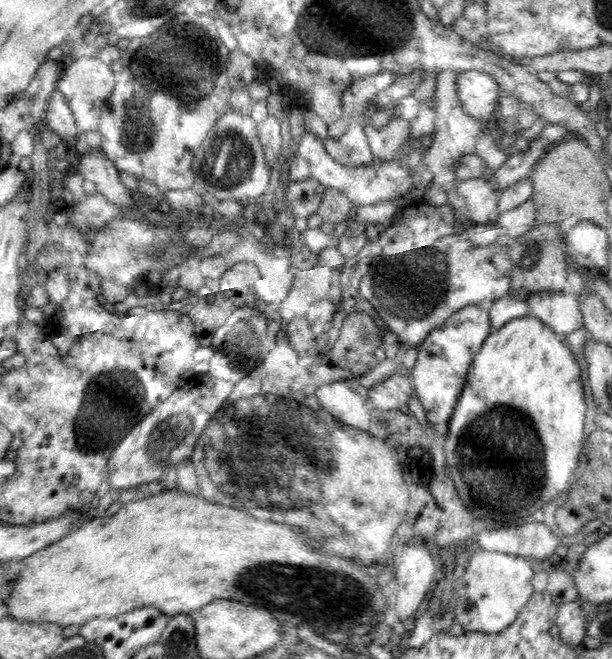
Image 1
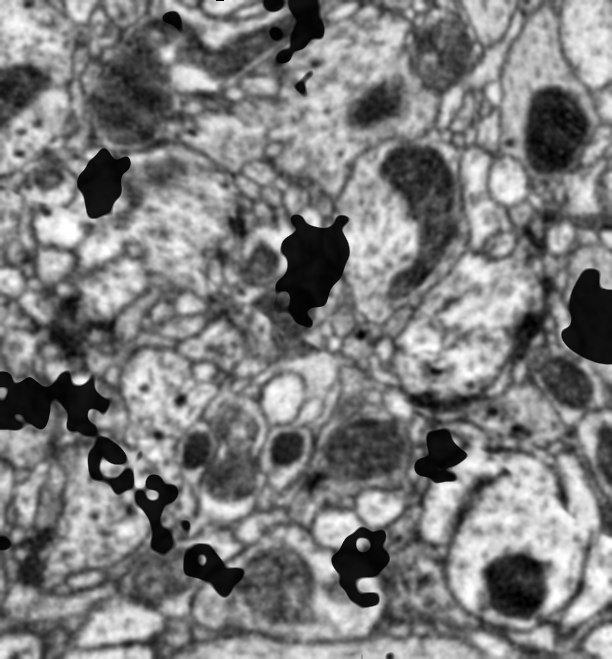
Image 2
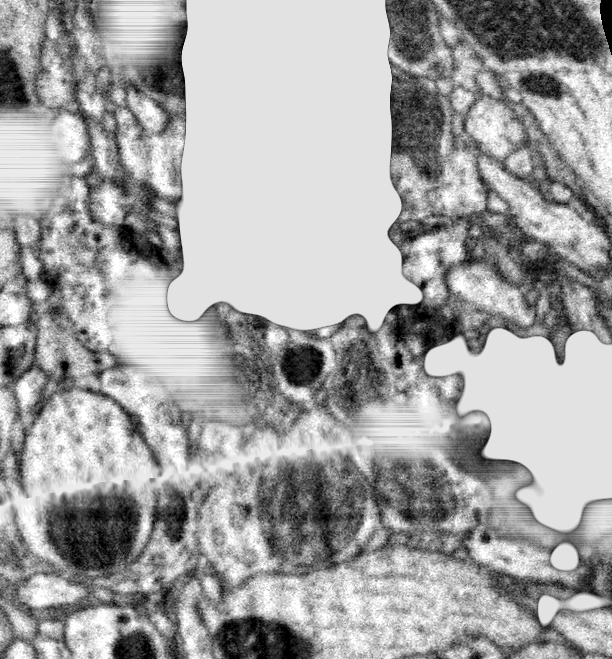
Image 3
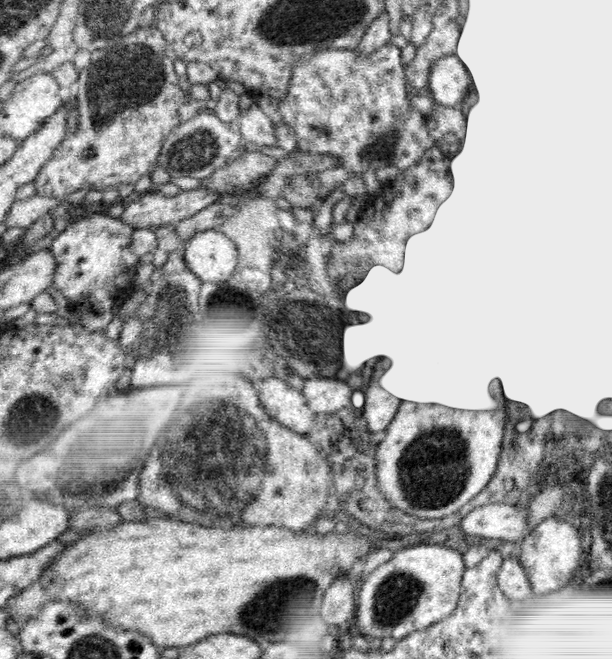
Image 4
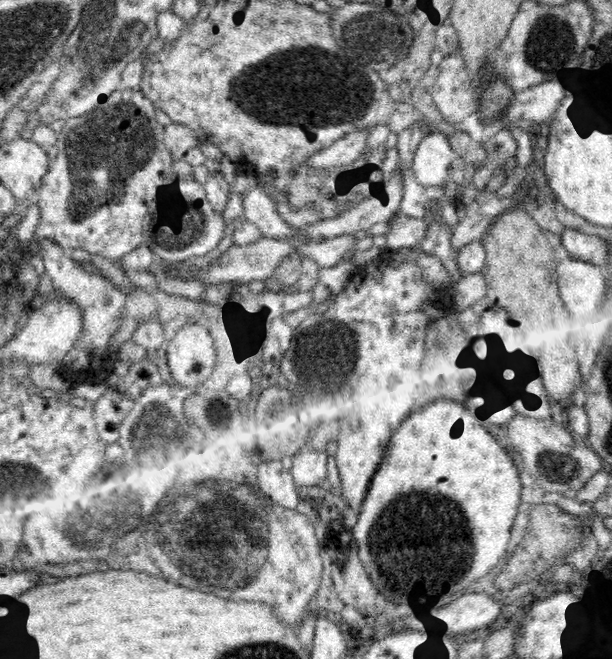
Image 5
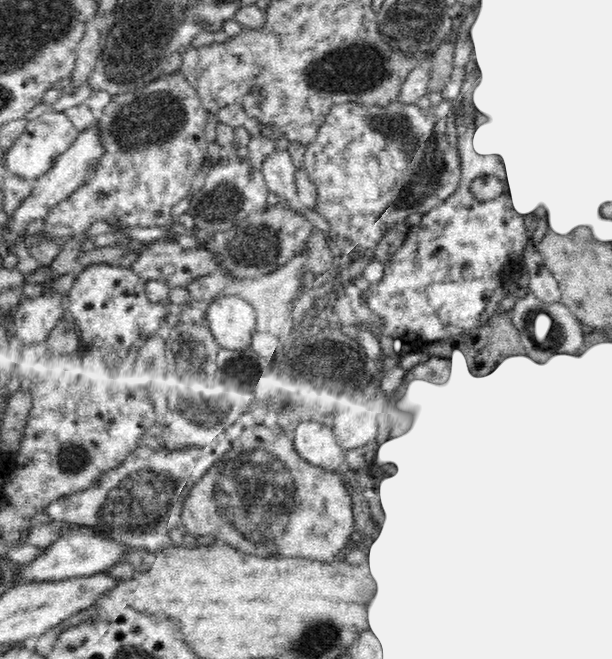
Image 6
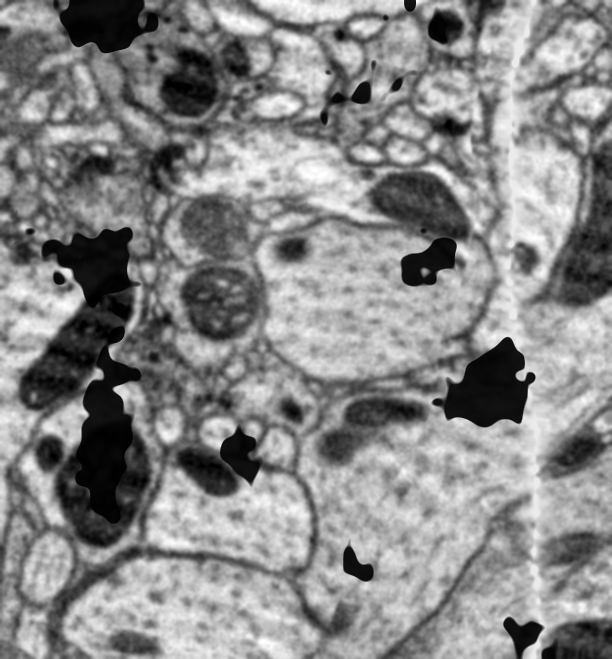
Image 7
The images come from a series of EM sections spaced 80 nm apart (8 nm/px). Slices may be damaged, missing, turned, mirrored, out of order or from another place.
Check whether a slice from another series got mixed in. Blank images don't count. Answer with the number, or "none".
7

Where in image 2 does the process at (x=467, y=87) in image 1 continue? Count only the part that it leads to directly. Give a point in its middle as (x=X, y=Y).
(x=510, y=182)

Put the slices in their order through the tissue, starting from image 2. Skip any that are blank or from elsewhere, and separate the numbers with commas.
2, 6, 4, 3, 5, 1

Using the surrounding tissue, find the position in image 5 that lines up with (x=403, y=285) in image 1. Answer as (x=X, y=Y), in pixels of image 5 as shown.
(x=319, y=362)

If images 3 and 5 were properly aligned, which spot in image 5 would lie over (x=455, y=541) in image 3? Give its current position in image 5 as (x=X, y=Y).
(x=61, y=569)

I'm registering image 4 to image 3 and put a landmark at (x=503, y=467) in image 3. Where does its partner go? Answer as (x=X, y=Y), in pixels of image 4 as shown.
(x=9, y=448)

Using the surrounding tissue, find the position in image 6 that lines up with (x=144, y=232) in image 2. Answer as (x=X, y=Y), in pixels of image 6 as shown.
(x=119, y=178)

